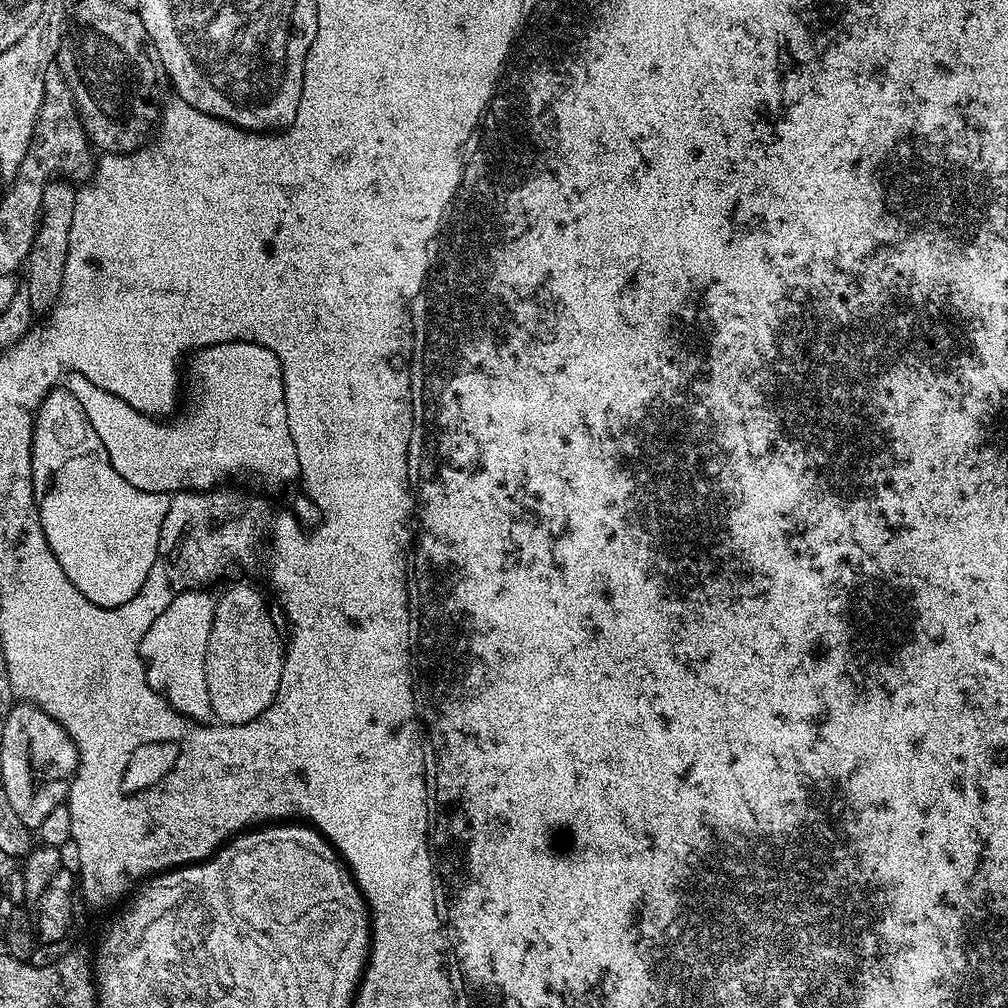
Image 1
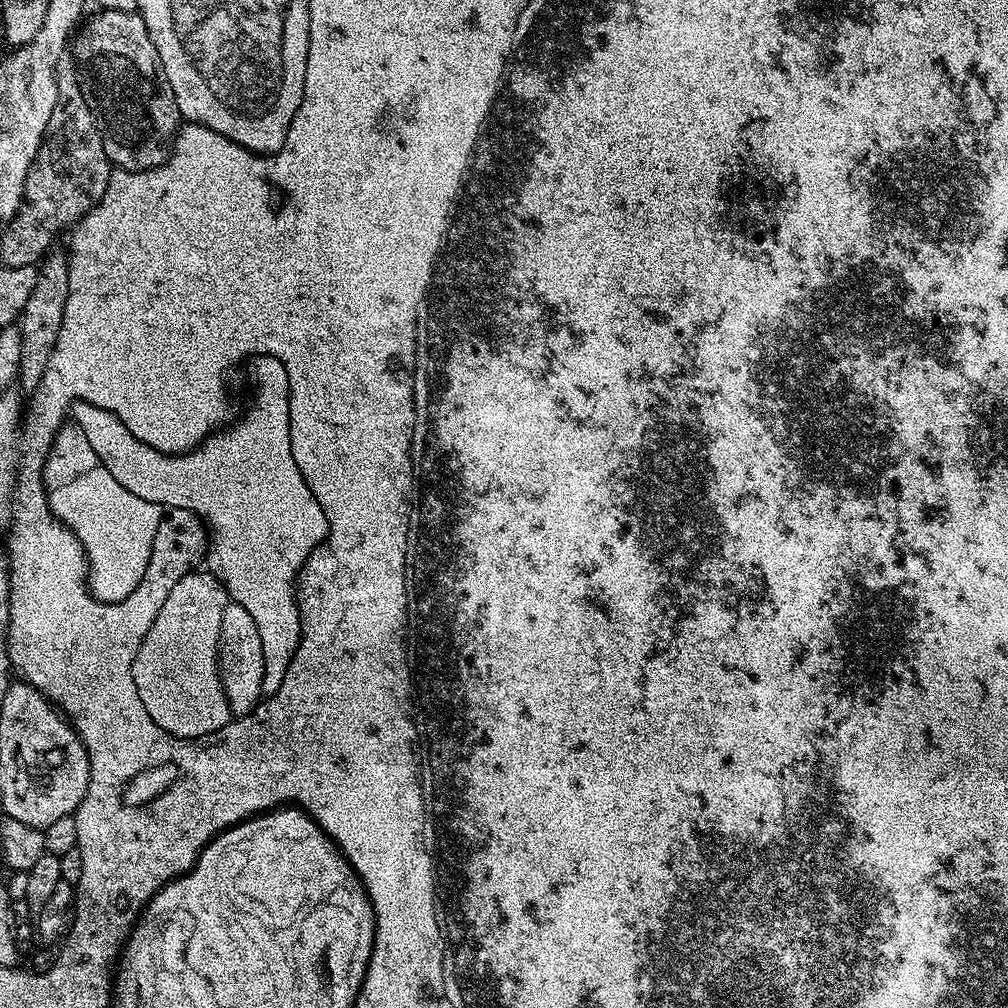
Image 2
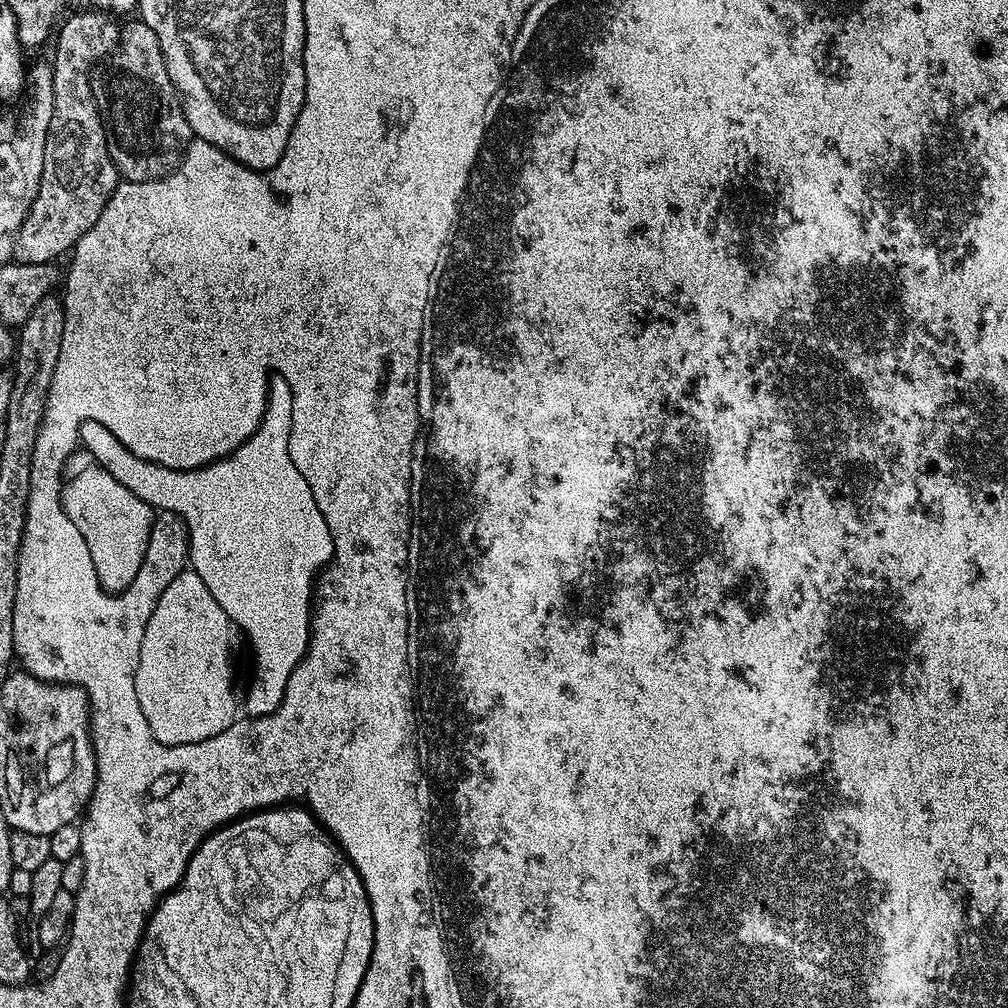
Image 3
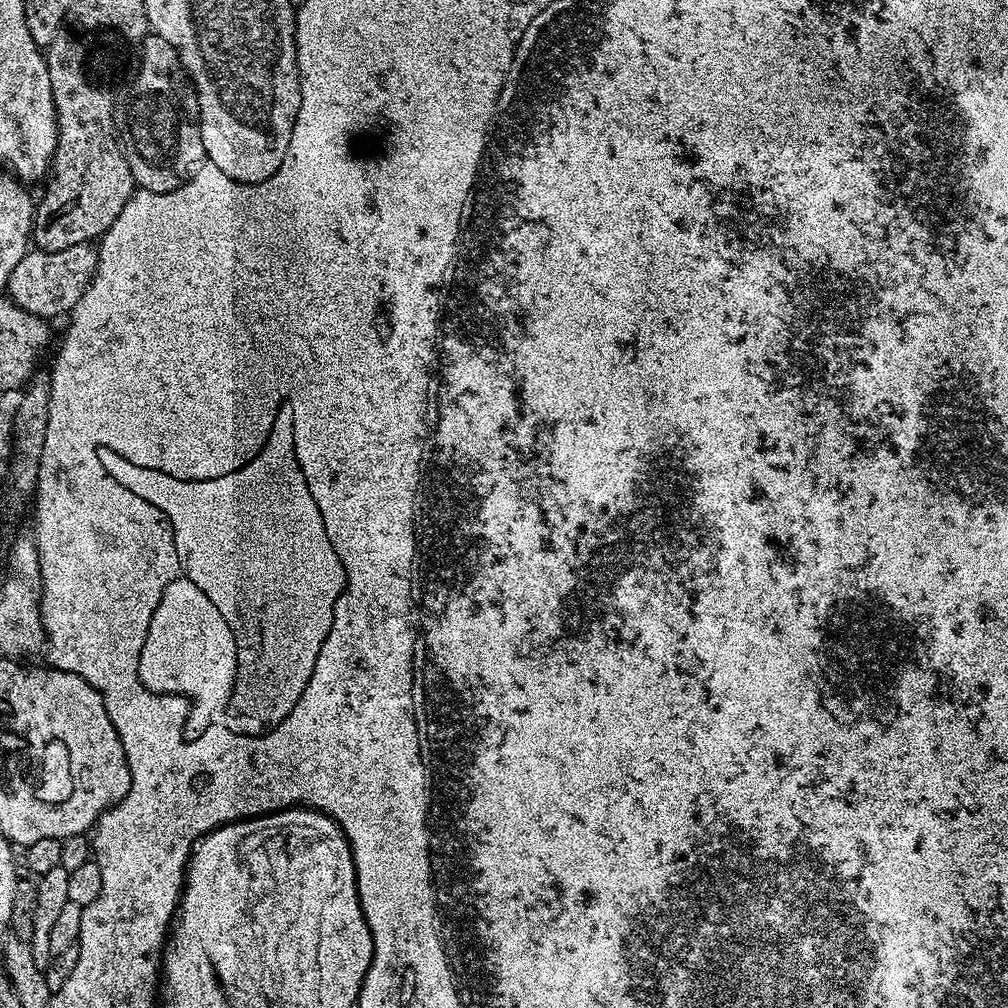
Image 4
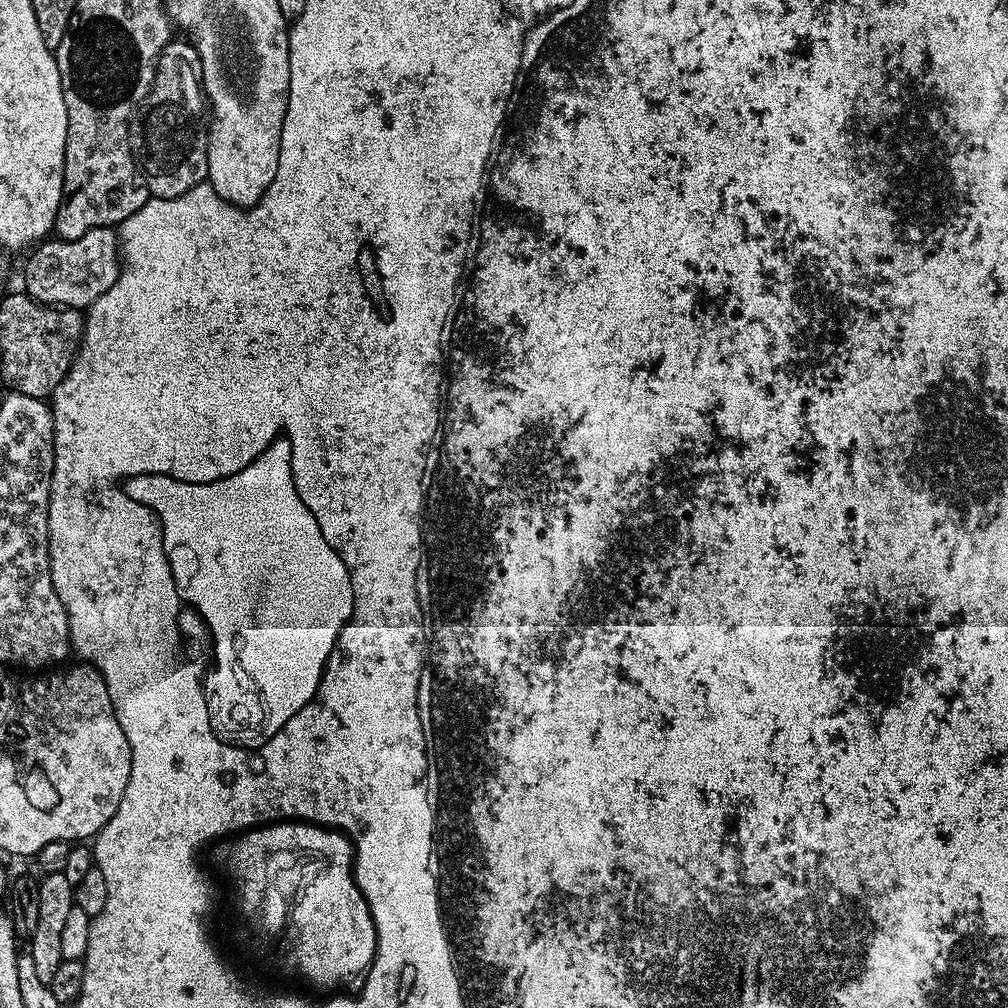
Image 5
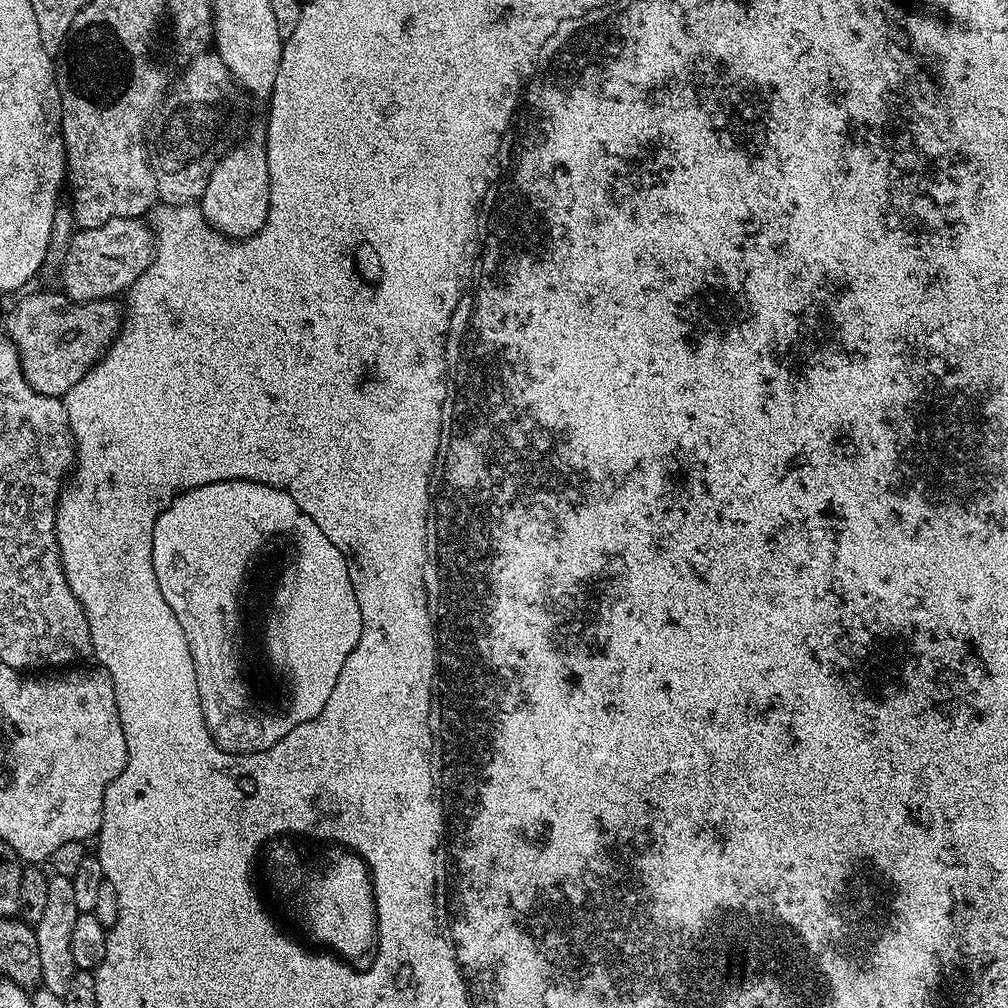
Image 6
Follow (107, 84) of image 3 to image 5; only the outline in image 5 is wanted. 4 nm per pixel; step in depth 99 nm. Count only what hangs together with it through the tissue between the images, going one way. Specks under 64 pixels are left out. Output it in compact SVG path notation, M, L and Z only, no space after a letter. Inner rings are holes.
M173 38L156 63L156 77L148 96L137 107L128 126L132 156L148 191L169 200L186 194L208 175L206 97L200 79L200 55L184 38Z

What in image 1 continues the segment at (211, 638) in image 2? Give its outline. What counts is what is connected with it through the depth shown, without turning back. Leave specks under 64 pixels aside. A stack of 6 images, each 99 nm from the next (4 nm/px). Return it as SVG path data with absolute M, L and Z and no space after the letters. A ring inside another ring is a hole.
M197 590L181 591L175 603L171 603L165 613L154 618L142 650L146 653L147 660L153 665L159 661L160 652L165 652L168 656L176 656L176 661L168 668L168 676L172 681L167 682L166 692L176 692L176 696L193 696L196 692L194 676L189 670L200 661L202 651L200 636L211 637L213 622L212 608L206 602L206 594Z

